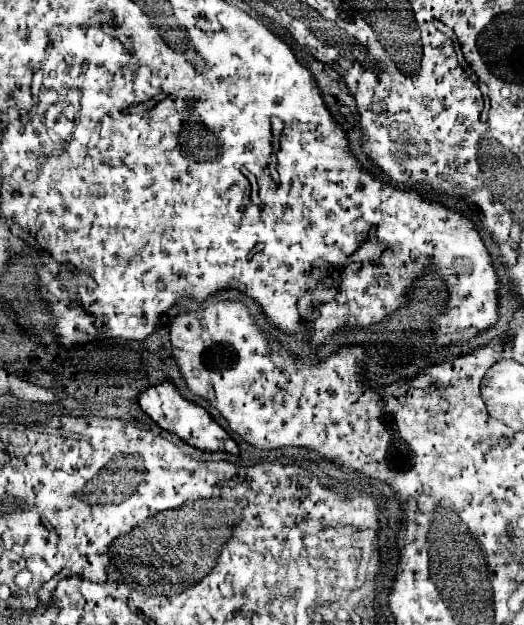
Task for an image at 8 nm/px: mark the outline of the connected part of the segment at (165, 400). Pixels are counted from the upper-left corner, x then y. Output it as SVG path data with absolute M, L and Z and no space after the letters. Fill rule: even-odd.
M160 380L152 388L140 390L138 404L158 426L162 426L168 432L174 432L176 436L180 436L190 446L196 446L196 448L208 450L208 452L216 452L216 450L224 450L224 452L230 452L230 454L240 452L236 440L202 406L184 398L182 392L178 390L178 386L172 380Z

